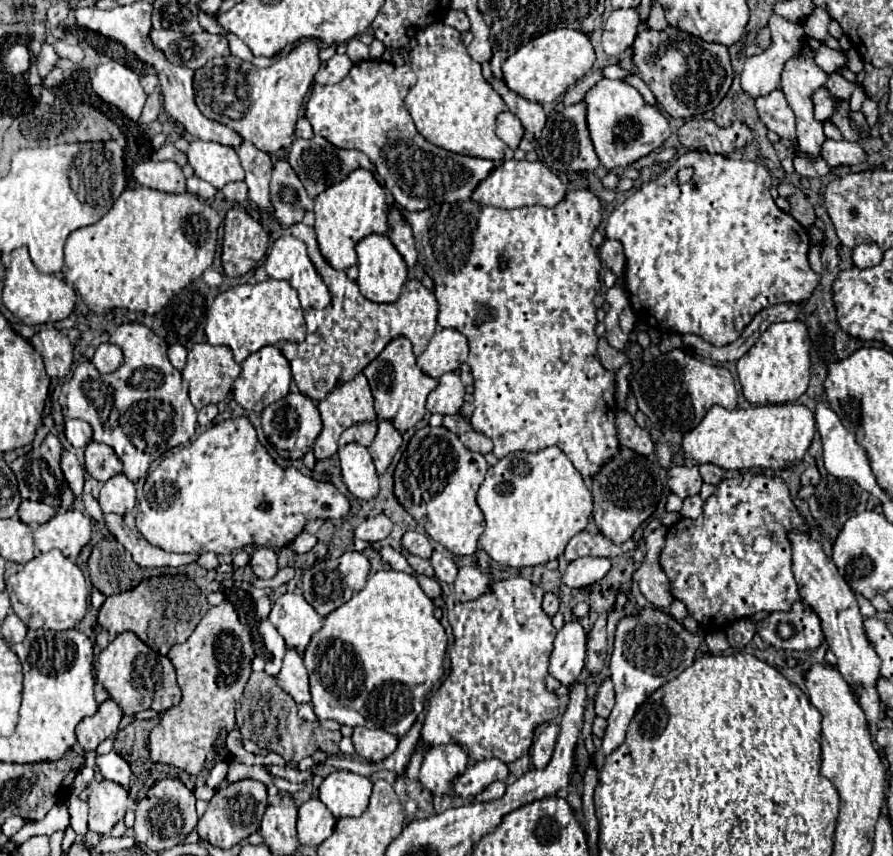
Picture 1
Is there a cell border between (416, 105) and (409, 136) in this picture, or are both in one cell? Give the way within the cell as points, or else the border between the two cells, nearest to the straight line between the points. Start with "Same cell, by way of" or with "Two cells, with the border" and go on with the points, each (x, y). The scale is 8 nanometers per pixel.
Two cells, with the border (411, 66), (415, 72), (417, 82), (409, 89), (405, 97), (405, 107), (413, 118), (417, 131), (429, 143), (447, 150)

